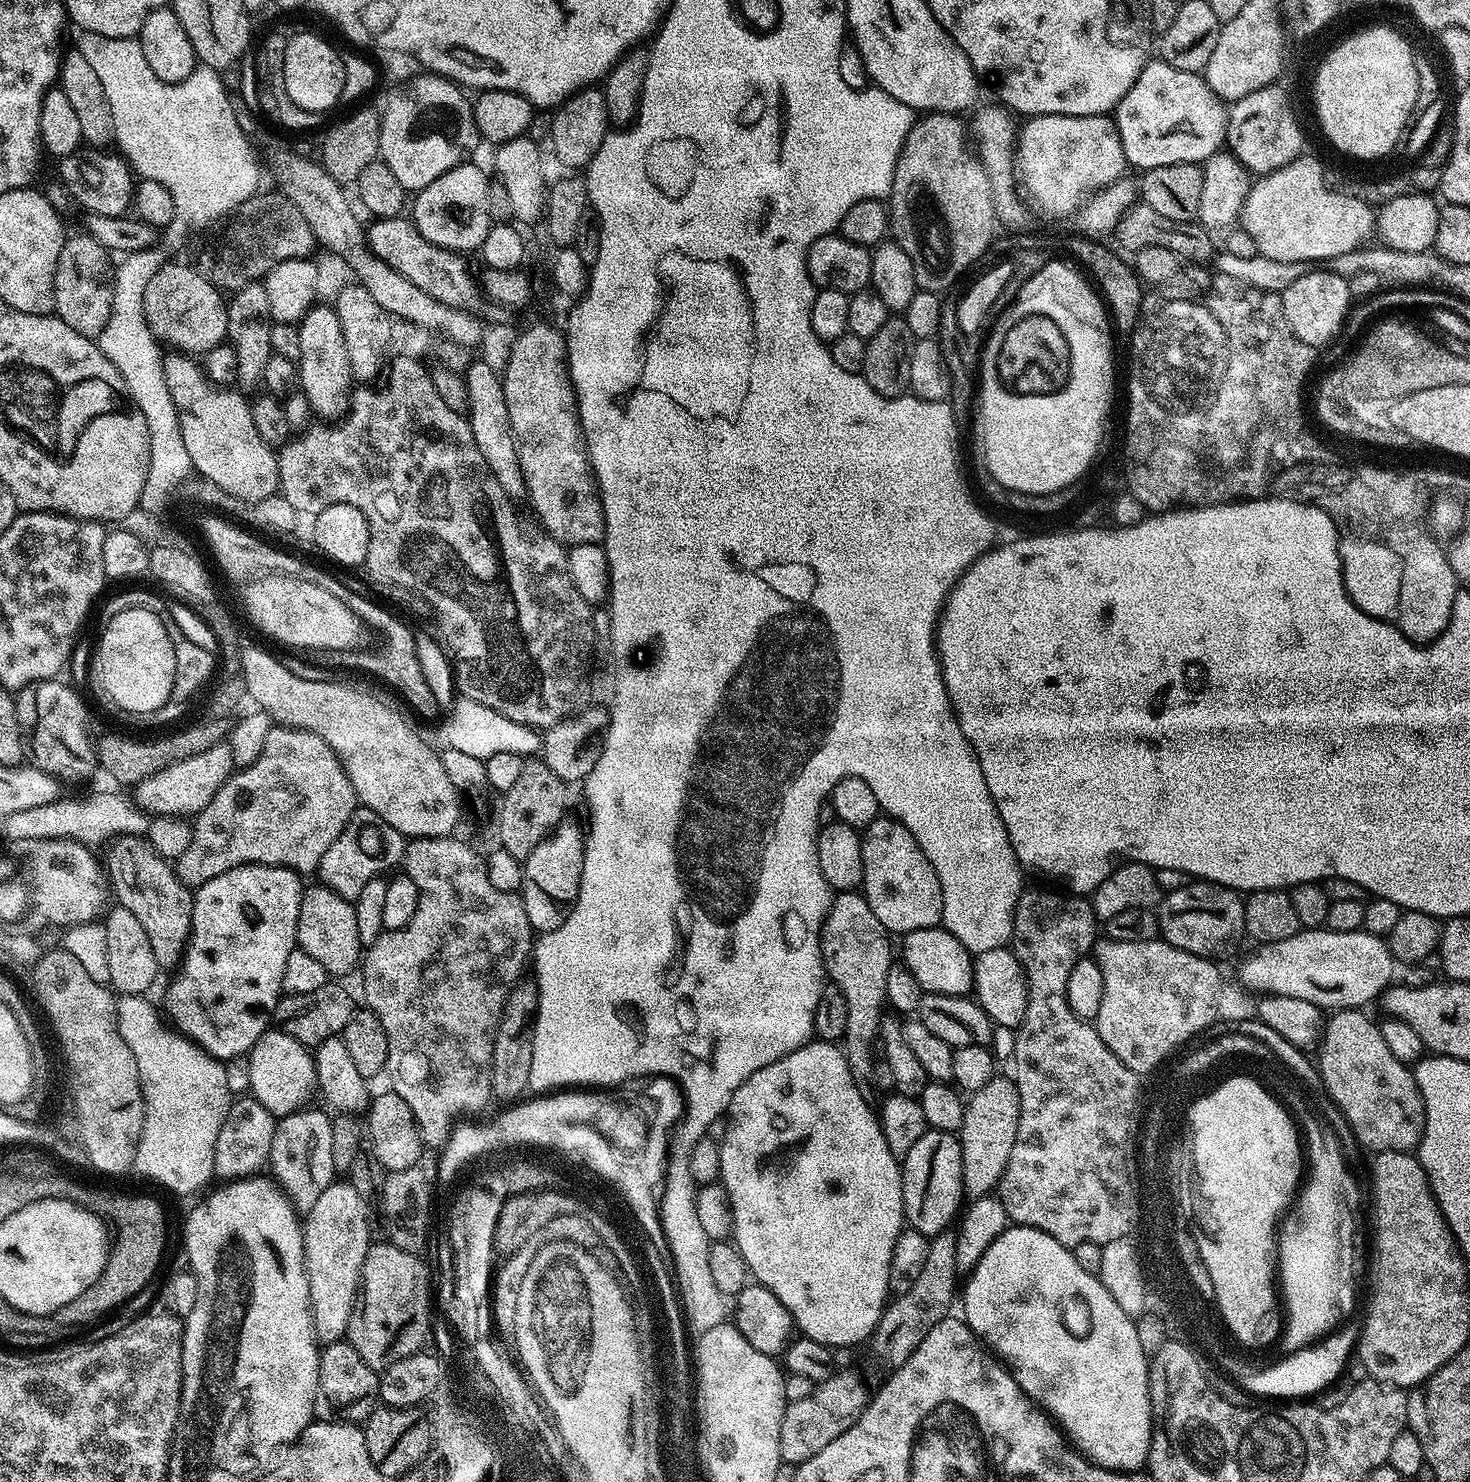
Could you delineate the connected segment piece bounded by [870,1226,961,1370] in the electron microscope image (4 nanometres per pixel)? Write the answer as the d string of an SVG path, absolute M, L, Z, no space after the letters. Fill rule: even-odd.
M949 1226L929 1239L922 1274L918 1274L918 1279L914 1281L914 1286L910 1286L910 1290L899 1293L895 1297L896 1301L893 1299L885 1307L871 1334L872 1356L887 1370L900 1368L902 1362L906 1362L906 1358L918 1350L922 1338L926 1338L926 1334L930 1334L930 1330L934 1330L934 1326L938 1326L938 1322L942 1322L953 1311L952 1299L955 1296L957 1299L958 1296L956 1271L961 1267L958 1262L956 1231L955 1227Z

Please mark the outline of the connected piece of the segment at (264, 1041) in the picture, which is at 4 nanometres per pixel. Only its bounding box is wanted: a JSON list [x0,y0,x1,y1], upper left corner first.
[247,1030,317,1118]

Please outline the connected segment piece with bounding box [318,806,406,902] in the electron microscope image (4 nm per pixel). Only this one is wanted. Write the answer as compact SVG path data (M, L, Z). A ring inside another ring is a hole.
M357 807L352 821L342 830L342 834L338 834L334 846L330 846L330 850L326 850L322 857L318 869L319 883L342 894L342 898L355 902L358 894L362 894L362 886L366 886L366 882L383 877L403 865L405 847L406 838L398 830L394 830L394 826L378 818L374 810Z

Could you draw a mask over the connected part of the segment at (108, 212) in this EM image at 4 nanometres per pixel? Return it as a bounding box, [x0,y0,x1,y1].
[59,146,134,216]

